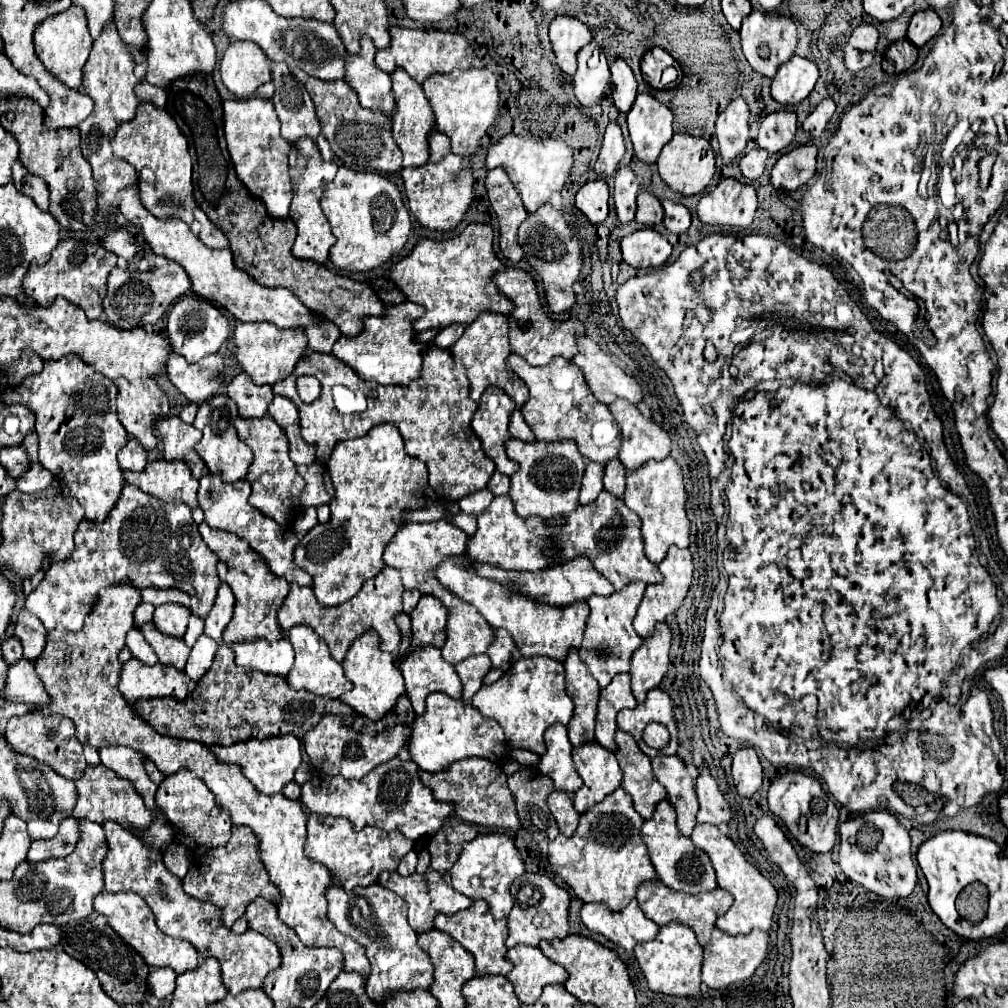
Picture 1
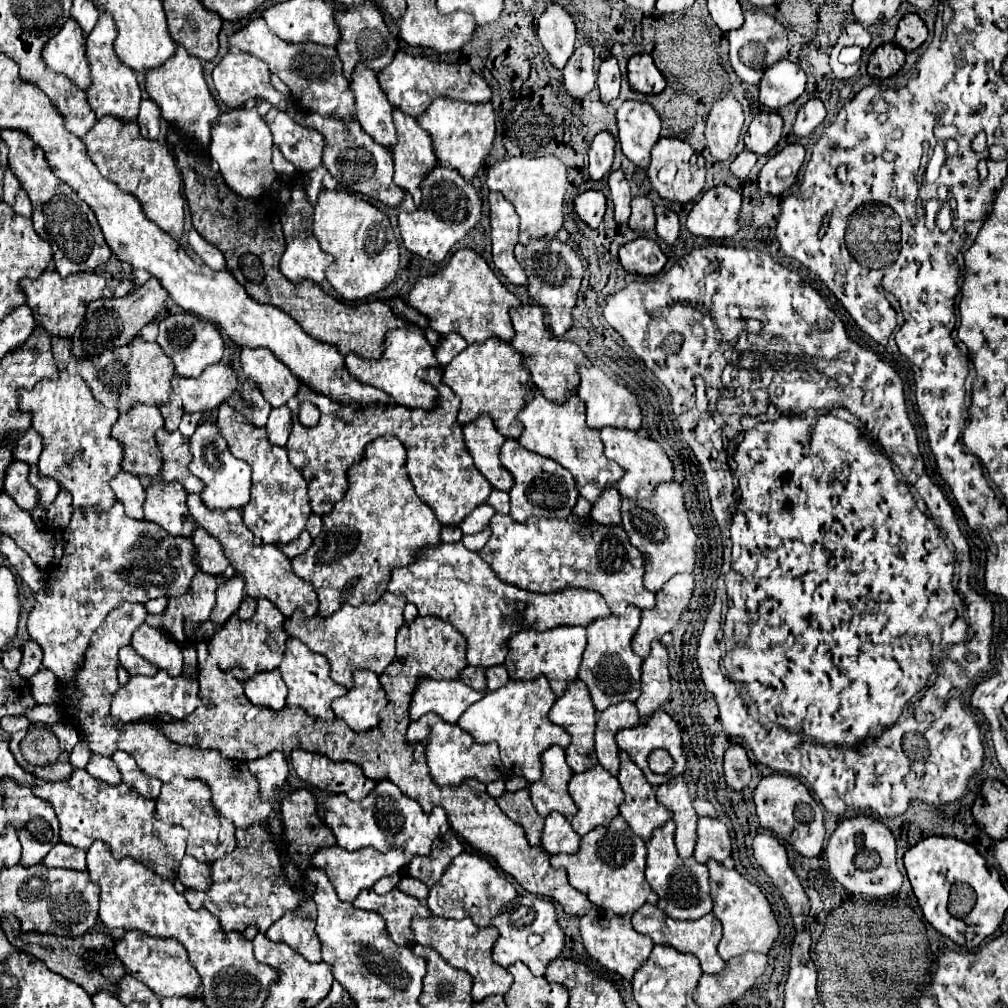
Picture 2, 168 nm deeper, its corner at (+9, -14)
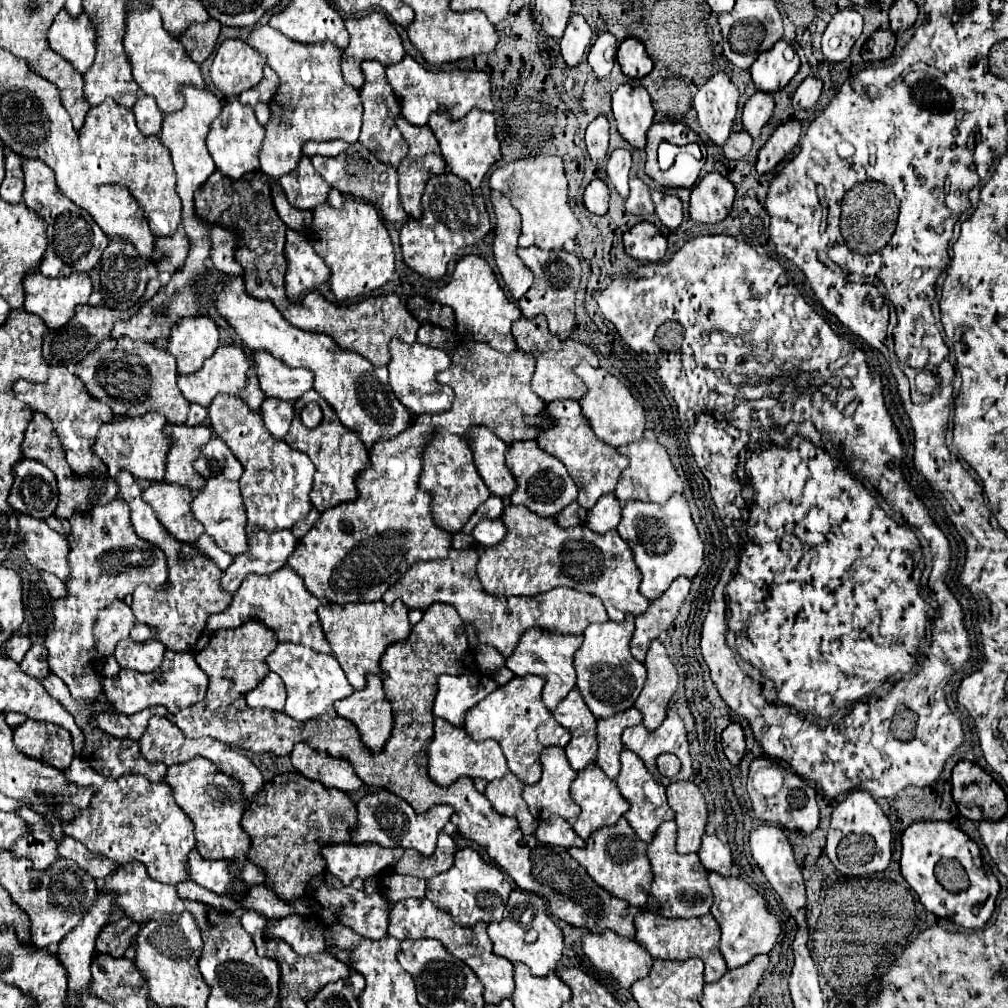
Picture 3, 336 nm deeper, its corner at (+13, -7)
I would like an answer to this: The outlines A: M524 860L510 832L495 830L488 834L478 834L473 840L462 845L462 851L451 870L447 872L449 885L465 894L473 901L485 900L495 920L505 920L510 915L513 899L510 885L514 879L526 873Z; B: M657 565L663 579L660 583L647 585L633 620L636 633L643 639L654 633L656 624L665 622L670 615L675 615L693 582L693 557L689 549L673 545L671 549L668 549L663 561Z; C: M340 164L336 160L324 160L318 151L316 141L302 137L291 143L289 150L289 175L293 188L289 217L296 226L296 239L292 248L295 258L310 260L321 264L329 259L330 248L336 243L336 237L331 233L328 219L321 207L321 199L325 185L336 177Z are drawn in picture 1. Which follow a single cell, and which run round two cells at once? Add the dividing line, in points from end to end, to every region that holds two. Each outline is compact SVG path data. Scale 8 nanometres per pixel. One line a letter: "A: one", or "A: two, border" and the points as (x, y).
A: one
B: one
C: one

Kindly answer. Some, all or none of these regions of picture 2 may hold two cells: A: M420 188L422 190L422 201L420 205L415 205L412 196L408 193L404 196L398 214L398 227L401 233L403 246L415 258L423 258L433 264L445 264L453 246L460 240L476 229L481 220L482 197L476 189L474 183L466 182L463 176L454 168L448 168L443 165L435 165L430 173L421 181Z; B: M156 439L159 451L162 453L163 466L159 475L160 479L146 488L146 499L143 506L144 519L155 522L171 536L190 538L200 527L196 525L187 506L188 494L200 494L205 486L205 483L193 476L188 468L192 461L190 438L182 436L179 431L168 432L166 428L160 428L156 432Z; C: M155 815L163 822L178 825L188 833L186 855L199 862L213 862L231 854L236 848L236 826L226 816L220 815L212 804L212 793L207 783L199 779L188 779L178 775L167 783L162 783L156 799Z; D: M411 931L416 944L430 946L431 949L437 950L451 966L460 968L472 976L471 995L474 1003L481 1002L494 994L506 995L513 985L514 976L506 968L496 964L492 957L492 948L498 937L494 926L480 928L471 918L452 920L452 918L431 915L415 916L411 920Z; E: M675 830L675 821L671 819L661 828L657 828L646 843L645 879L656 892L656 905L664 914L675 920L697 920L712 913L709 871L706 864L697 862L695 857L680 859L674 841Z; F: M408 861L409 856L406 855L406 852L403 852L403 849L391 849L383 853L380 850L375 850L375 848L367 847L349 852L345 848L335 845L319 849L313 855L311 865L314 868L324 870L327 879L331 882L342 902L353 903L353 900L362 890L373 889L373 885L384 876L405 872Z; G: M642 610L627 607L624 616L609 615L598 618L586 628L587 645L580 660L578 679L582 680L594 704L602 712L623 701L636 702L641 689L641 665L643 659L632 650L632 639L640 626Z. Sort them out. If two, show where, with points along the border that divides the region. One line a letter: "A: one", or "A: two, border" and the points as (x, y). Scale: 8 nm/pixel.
A: one
B: two, border (159, 479), (166, 482), (178, 481), (188, 493)
C: one
D: one
E: one
F: one
G: one

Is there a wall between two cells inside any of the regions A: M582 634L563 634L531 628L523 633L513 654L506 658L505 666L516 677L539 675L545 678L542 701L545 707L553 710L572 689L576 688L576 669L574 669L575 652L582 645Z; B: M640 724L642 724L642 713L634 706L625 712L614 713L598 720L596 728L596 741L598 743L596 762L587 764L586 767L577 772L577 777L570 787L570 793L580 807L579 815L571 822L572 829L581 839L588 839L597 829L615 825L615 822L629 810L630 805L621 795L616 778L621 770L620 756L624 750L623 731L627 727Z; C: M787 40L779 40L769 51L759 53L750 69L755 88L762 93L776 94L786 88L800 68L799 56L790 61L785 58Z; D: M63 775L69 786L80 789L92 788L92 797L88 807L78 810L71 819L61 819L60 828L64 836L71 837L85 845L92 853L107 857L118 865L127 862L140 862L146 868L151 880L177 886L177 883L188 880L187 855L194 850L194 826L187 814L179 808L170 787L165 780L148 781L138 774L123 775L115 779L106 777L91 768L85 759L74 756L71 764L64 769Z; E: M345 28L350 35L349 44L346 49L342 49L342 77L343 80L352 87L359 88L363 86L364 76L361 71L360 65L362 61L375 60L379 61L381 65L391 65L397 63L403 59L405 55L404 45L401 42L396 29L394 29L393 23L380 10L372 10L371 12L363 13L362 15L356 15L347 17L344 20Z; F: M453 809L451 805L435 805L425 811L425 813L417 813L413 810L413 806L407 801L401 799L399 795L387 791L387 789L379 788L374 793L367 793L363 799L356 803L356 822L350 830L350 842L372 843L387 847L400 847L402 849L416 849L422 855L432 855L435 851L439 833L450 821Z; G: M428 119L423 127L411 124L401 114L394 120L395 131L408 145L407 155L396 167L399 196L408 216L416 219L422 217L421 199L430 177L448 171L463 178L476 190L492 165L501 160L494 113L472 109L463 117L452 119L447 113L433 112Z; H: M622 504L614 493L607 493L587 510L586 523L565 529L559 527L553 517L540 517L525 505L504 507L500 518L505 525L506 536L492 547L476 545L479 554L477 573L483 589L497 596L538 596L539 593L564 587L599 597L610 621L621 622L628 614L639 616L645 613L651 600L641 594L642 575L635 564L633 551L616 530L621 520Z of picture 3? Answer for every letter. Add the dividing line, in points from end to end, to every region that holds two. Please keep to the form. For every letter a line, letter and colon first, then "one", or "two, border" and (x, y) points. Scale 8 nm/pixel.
A: one
B: two, border (596, 761), (596, 764), (610, 778), (615, 780)
C: one
D: one
E: one
F: one
G: two, border (428, 125), (438, 143), (447, 170)
H: two, border (586, 523), (592, 530), (599, 532), (615, 530)

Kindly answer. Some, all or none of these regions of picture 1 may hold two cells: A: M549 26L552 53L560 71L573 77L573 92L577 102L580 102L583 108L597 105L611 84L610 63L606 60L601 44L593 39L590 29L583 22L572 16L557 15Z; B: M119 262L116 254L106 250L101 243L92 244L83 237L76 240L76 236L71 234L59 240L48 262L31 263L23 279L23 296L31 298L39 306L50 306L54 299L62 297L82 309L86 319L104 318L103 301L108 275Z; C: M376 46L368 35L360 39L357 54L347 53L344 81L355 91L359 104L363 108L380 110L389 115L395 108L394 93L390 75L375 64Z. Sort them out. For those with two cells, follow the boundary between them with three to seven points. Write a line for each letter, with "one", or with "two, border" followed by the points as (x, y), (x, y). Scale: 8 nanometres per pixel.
A: two, border (593, 39), (577, 52), (576, 68), (573, 76)
B: one
C: one

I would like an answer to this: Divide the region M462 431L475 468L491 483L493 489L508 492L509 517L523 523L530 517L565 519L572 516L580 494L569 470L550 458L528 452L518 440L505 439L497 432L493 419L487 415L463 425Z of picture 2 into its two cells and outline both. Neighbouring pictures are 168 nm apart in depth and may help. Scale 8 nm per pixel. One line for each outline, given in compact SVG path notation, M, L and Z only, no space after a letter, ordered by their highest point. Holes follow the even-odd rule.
M487 415L479 416L463 425L462 431L475 468L491 483L493 489L509 493L514 478L500 461L501 448L506 439L497 432L493 419Z
M515 439L505 440L501 448L500 461L514 478L513 486L508 493L510 497L509 517L523 523L530 517L565 519L572 516L580 494L569 470L550 458L528 452Z

